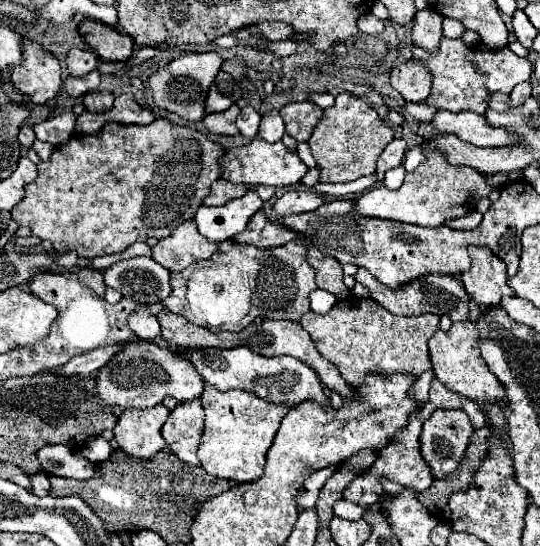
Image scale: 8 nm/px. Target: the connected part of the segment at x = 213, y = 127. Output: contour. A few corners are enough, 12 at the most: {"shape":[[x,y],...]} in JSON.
{"shape":[[240,107],[210,113],[202,121],[210,133],[238,135]]}

